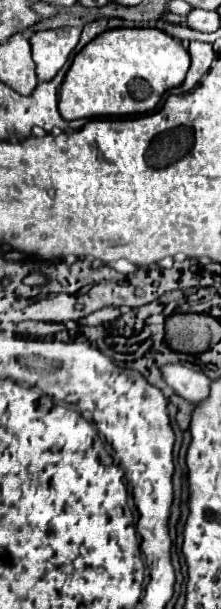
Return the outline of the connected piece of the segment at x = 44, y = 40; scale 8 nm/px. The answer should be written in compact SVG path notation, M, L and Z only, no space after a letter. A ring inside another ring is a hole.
M80 28L38 30L32 34L32 60L36 64L38 82L48 82L66 64L70 52L80 40Z

